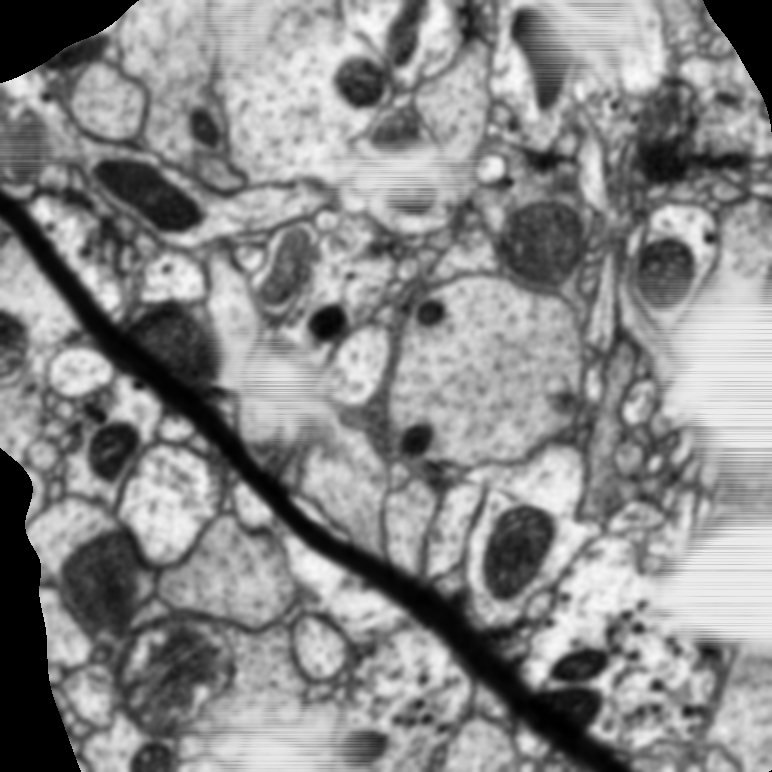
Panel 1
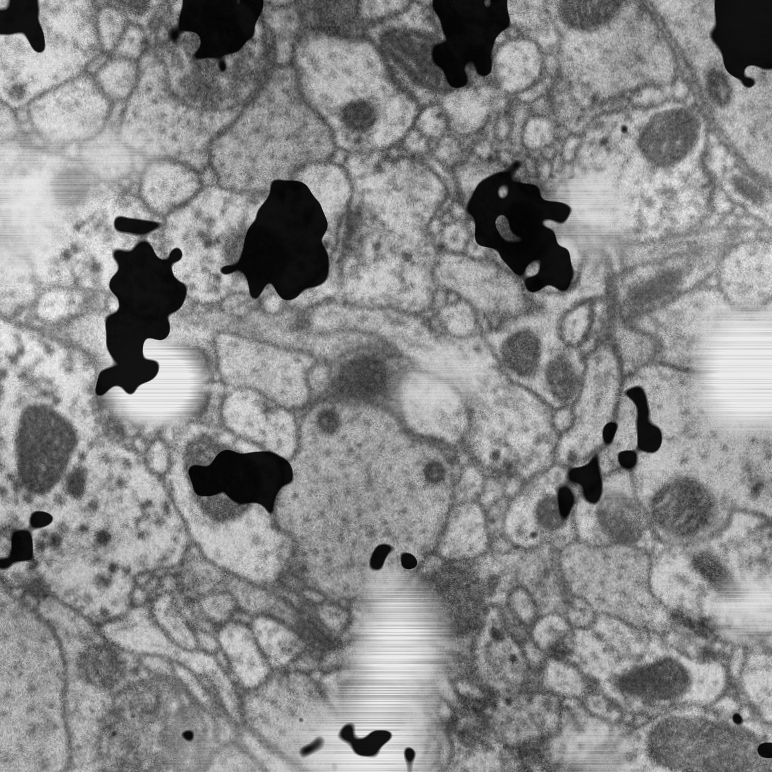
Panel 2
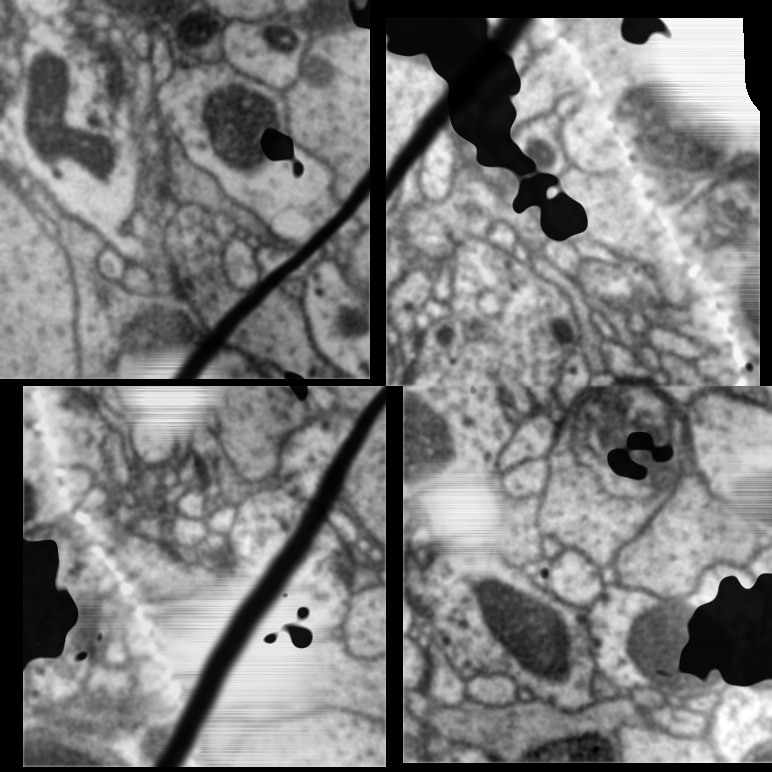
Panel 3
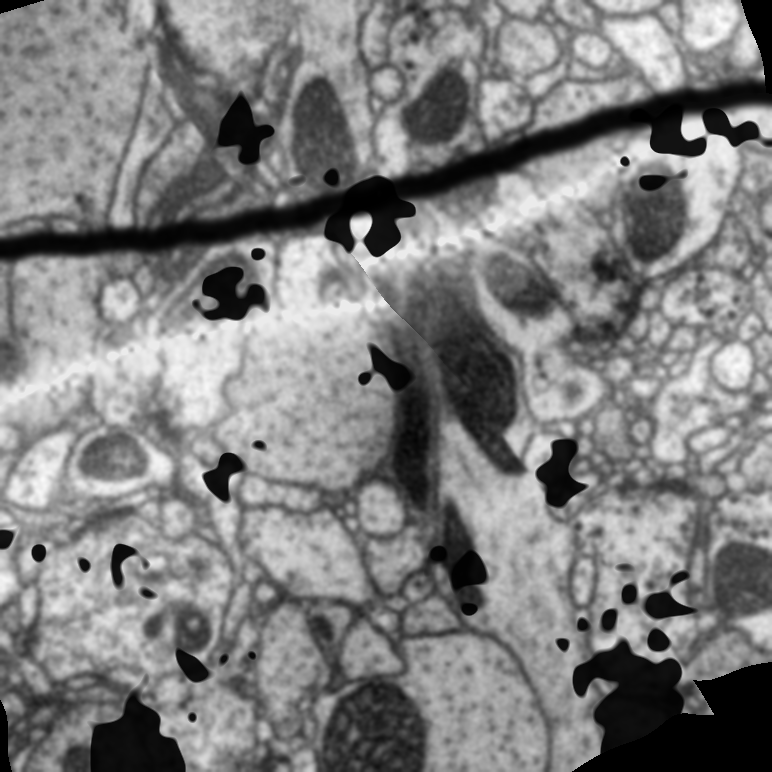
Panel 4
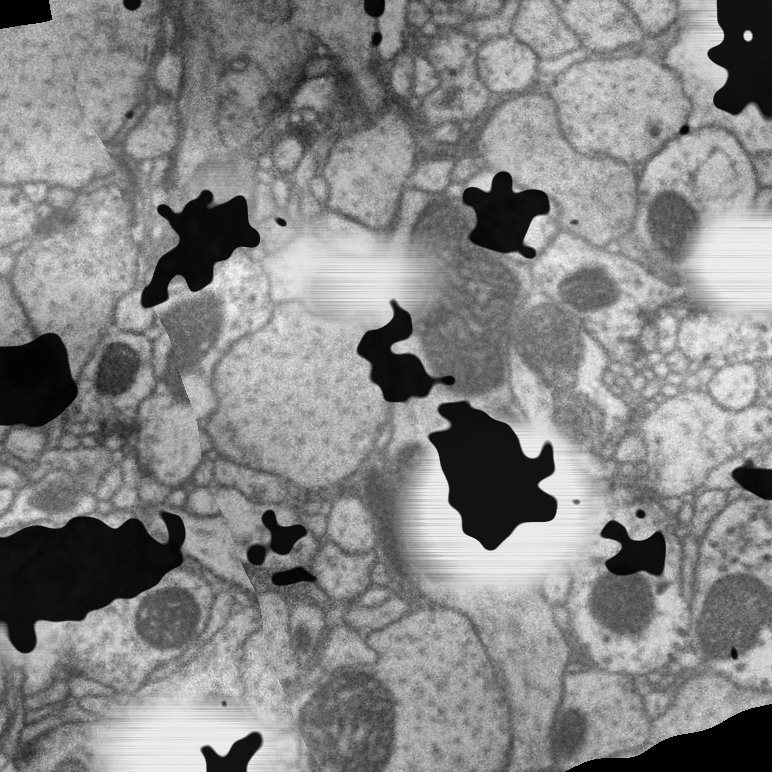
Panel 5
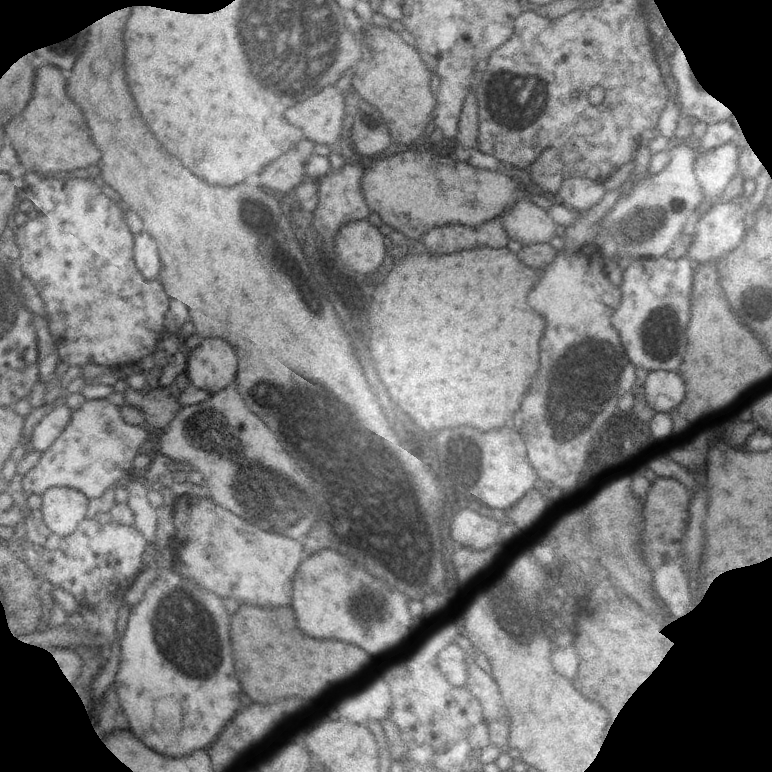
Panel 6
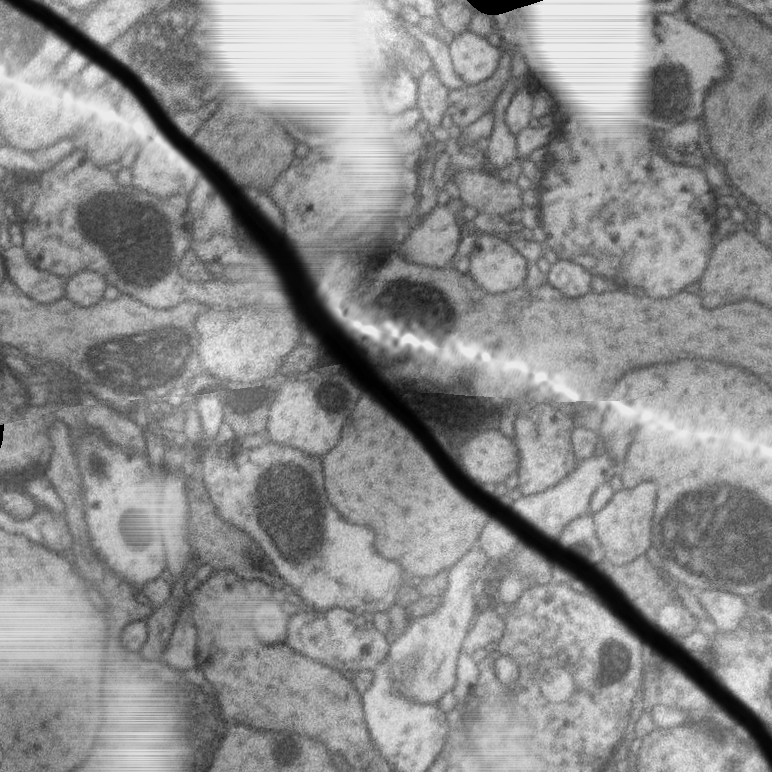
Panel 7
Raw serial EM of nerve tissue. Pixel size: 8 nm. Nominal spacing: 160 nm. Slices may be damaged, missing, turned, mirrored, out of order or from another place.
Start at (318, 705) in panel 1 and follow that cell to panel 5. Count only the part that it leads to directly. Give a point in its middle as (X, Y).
(537, 25)

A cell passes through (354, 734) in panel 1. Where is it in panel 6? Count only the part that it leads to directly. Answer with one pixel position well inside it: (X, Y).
(428, 706)

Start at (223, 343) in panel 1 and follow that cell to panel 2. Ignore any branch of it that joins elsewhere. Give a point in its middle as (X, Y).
(489, 288)

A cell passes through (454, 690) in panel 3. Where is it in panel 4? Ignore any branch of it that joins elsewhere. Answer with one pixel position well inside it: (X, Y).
(372, 44)

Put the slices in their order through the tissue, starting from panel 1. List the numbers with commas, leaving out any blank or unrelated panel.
1, 2, 3, 7, 4, 6, 5

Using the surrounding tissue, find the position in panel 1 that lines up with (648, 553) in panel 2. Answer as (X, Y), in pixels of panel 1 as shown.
(414, 81)

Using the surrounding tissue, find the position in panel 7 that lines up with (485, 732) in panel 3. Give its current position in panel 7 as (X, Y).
(71, 336)

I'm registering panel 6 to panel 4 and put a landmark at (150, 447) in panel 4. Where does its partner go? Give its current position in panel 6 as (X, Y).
(603, 246)

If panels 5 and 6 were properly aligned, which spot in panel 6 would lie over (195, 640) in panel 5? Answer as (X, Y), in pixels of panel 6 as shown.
(482, 92)

